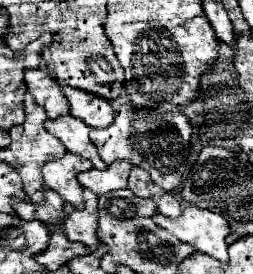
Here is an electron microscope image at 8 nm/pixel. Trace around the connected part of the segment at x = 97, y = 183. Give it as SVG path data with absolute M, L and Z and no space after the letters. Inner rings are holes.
M115 160L111 166L107 166L107 170L85 170L77 174L77 180L83 188L93 190L97 196L105 194L109 190L119 190L119 188L127 188L127 176L131 170L131 162L127 160Z

